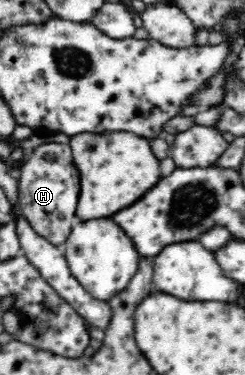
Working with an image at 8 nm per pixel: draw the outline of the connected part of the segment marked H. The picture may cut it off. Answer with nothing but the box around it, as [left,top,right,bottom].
[18,140,79,247]

